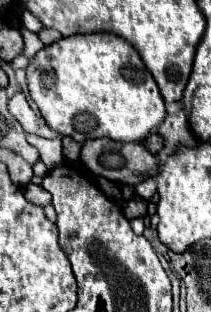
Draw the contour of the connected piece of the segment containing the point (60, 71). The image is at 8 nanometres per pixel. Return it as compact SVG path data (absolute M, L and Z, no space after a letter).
M96 32L96 34L76 34L62 38L46 48L42 48L26 68L30 96L36 102L46 124L62 136L70 136L76 142L86 142L90 138L112 138L118 142L142 142L146 136L164 122L166 108L164 98L146 70L138 50L124 38L116 34Z

